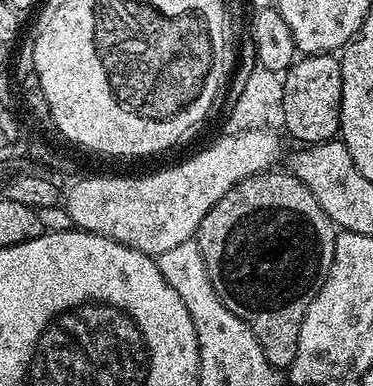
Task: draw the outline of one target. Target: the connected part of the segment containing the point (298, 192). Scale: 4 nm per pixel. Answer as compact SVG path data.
M286 170L278 171L260 172L234 184L232 190L228 190L228 194L224 194L224 198L220 198L220 202L216 202L212 210L208 210L208 214L200 222L196 239L200 246L200 254L204 258L204 266L208 270L208 278L212 278L212 290L220 294L220 302L224 302L224 306L228 306L228 310L232 310L232 314L236 314L236 318L243 320L252 330L252 334L256 334L264 350L264 358L268 358L270 365L279 370L286 370L289 369L292 358L296 358L296 342L300 342L300 322L304 322L304 314L332 266L336 225L330 221L328 214L324 214L324 210L320 210L320 202L312 198L312 190L308 190L308 186L300 182L300 178L296 178Z

